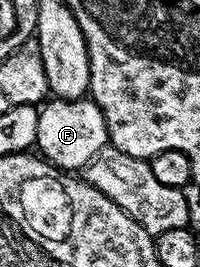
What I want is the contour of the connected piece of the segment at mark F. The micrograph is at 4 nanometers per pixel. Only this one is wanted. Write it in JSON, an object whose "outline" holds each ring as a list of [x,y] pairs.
{"outline":[[[48,99],[43,102],[35,148],[49,165],[56,166],[60,171],[83,170],[84,166],[90,163],[90,159],[94,159],[94,155],[98,155],[98,151],[102,151],[106,144],[109,144],[108,128],[95,101]]]}

